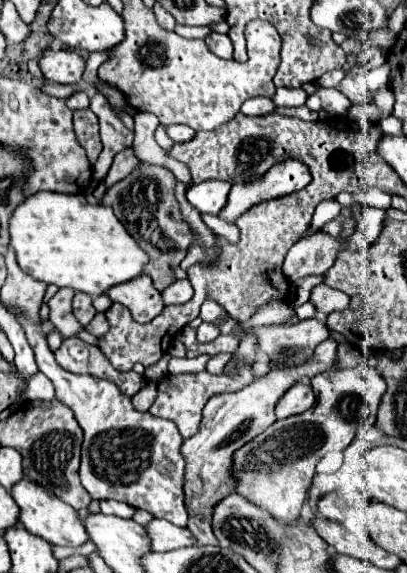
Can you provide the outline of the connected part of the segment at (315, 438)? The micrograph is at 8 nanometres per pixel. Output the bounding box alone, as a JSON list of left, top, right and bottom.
[234,365,384,523]

